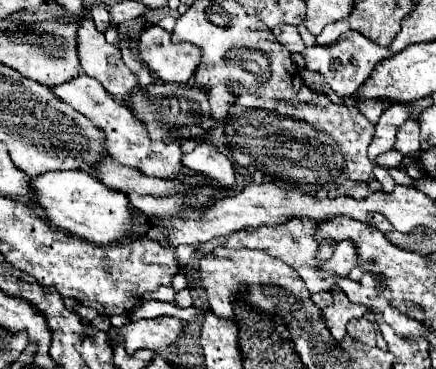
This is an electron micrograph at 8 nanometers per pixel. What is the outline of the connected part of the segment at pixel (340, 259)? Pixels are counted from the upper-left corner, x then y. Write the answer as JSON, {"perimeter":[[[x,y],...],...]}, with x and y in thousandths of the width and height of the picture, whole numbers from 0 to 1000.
{"perimeter":[[[782,653],[782,664],[768,669],[764,696],[745,713],[732,713],[727,734],[732,751],[755,751],[755,745],[791,751],[810,724],[819,724],[819,680],[810,675],[810,659]]]}

